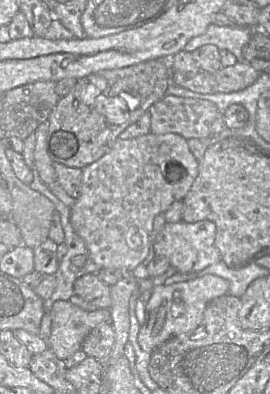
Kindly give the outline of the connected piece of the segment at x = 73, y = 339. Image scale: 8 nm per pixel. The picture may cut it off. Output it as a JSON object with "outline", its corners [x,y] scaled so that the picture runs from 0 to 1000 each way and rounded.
{"outline":[[[215,761],[185,784],[189,845],[174,860],[178,883],[241,914],[281,891],[330,843],[385,817],[407,817],[411,789],[367,782],[311,787],[259,761]]]}

